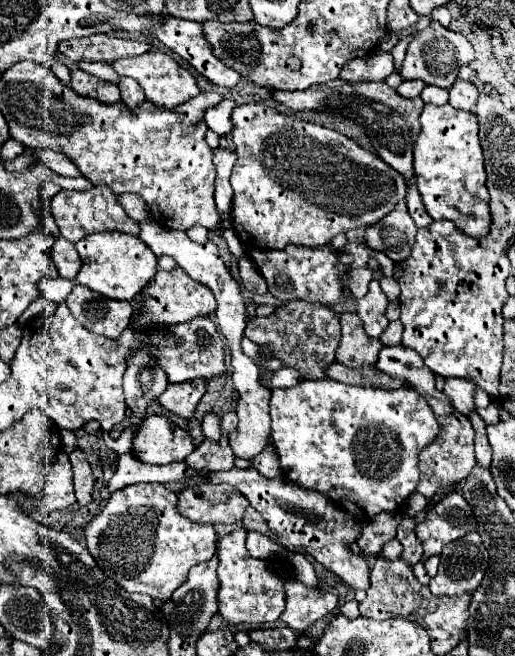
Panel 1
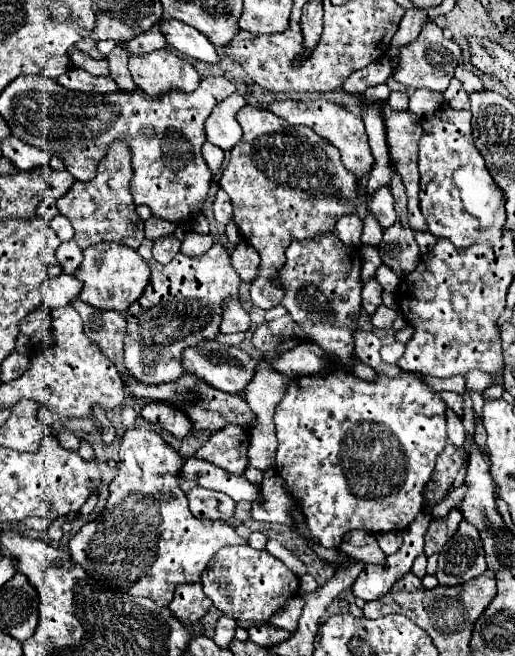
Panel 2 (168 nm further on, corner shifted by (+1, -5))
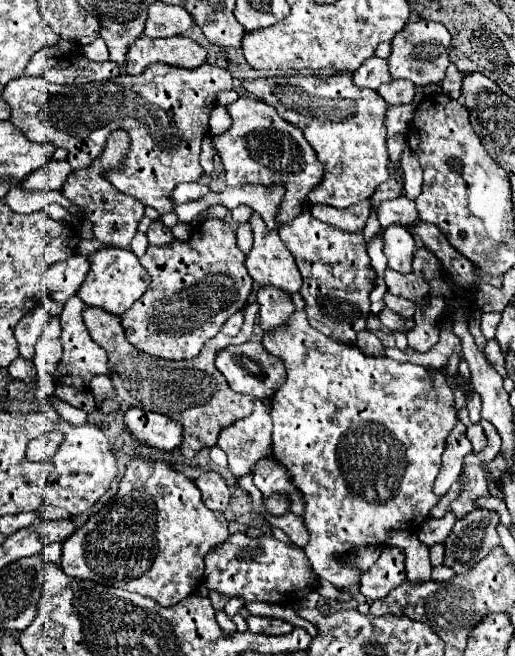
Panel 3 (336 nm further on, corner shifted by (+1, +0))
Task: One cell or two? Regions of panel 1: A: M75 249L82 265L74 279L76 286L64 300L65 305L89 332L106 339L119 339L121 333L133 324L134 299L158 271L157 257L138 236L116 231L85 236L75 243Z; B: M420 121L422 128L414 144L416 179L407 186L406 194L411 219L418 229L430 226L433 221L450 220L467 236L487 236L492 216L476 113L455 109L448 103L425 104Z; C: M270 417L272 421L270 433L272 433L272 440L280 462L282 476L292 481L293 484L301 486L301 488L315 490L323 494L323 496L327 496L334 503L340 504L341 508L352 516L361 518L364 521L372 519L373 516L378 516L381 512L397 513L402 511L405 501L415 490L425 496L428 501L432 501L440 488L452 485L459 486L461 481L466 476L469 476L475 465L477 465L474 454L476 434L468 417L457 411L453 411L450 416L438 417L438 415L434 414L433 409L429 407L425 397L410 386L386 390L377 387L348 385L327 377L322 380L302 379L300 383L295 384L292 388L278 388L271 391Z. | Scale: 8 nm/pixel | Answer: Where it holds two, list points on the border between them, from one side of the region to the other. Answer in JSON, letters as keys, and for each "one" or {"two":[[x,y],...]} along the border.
{"A":{"two":[[76,284],[79,283],[109,298],[126,300],[132,304]]},"B":{"two":[[416,179],[415,186],[423,207],[434,220]]},"C":{"two":[[438,417],[439,429],[436,438],[418,456],[419,479],[416,489]]}}

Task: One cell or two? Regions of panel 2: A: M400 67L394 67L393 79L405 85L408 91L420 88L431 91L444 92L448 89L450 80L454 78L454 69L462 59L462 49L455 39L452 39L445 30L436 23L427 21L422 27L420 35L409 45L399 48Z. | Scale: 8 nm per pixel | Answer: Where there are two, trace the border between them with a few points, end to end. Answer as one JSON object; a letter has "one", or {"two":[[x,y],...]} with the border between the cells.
{"A":"one"}

